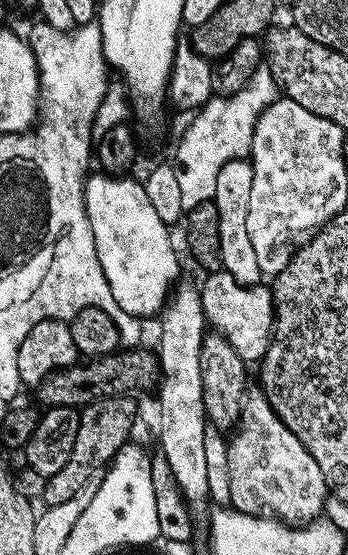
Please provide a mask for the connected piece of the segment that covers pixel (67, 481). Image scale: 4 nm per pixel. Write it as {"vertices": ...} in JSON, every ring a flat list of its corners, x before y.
{"vertices":[[128,394,107,396,104,400,95,400,80,412,78,434,74,439,73,453,70,454,69,461,58,474,43,481,45,505,66,502,69,498,74,498,74,494,78,494,78,490,86,486,90,477,111,464,119,448,130,440,128,431,136,420,136,404,132,399,133,397]]}

